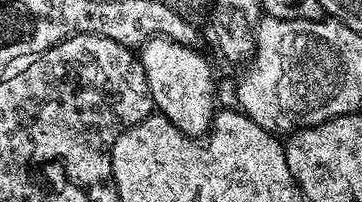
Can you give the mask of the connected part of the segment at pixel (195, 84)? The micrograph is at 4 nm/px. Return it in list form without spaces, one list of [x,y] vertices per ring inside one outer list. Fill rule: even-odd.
[[[149,38],[140,47],[140,61],[147,74],[153,109],[176,124],[180,132],[200,138],[209,131],[216,113],[214,74],[201,49],[176,44],[171,38]]]

